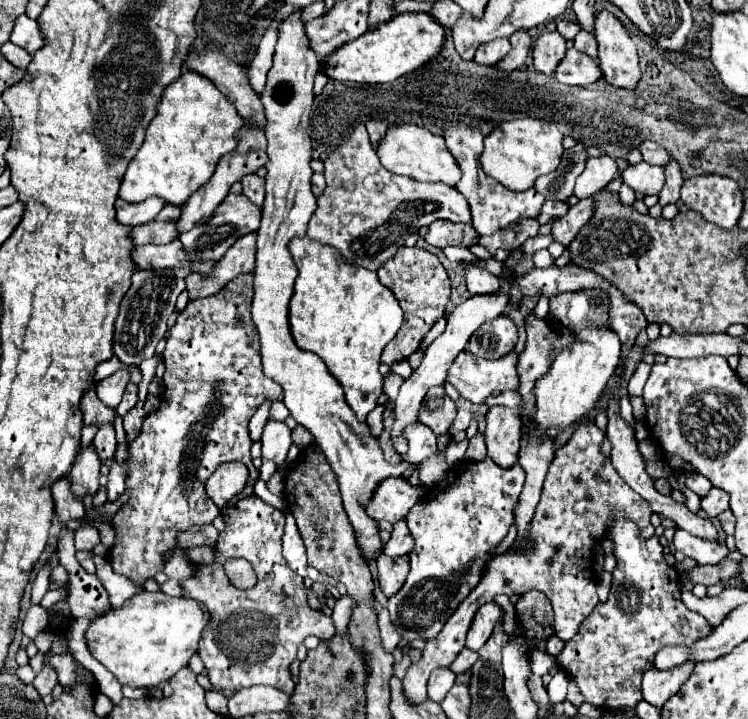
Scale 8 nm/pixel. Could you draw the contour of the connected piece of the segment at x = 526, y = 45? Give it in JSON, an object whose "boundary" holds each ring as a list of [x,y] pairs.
{"boundary":[[[517,32],[509,40],[511,40],[509,54],[503,60],[499,60],[495,66],[495,70],[499,70],[499,72],[519,70],[529,54],[529,48],[531,48],[531,36],[527,32]]]}

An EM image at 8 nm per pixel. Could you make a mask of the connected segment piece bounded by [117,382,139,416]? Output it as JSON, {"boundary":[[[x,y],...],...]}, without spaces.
{"boundary":[[[129,382],[129,386],[125,388],[125,394],[123,394],[123,400],[121,400],[121,404],[117,406],[119,416],[125,416],[129,410],[133,410],[137,402],[139,402],[139,398],[137,398],[137,386],[135,386],[133,382]]]}

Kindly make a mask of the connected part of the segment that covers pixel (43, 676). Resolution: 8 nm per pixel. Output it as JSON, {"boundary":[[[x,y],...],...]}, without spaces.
{"boundary":[[[45,662],[45,664],[43,664],[43,670],[41,670],[41,672],[37,674],[37,678],[33,680],[33,686],[37,688],[37,692],[39,692],[41,696],[47,696],[47,694],[53,692],[55,684],[57,684],[57,674],[55,674],[55,670]]]}

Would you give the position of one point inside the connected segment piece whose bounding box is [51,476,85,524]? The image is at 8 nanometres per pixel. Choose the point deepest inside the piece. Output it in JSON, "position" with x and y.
{"position":[67,507]}

